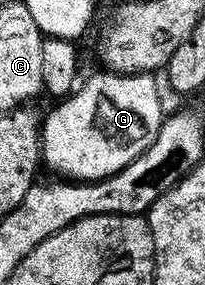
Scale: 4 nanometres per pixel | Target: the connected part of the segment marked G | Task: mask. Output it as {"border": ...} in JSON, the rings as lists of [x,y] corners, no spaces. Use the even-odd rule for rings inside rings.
{"border":[[[100,70],[94,76],[84,77],[83,83],[72,94],[64,97],[49,113],[44,113],[43,123],[41,126],[41,159],[44,167],[49,167],[50,173],[56,174],[58,177],[66,180],[102,180],[111,174],[115,174],[119,170],[123,170],[123,166],[127,166],[131,162],[135,162],[135,158],[139,158],[139,154],[143,154],[147,150],[147,146],[151,146],[151,142],[155,142],[157,131],[161,128],[163,119],[163,111],[161,112],[161,96],[157,93],[157,84],[153,81],[154,77],[149,74],[122,74],[120,72],[110,72],[108,70]]]}

